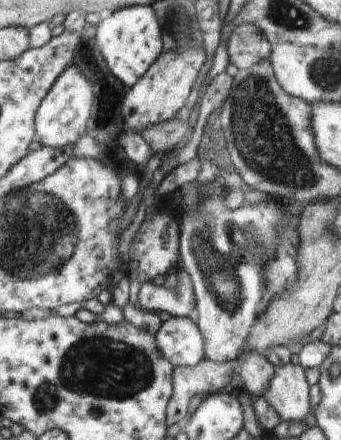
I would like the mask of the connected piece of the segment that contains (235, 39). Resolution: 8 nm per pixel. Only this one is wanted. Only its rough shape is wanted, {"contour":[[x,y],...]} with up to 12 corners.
{"contour":[[248,24],[232,29],[229,63],[245,70],[268,60],[266,36]]}

